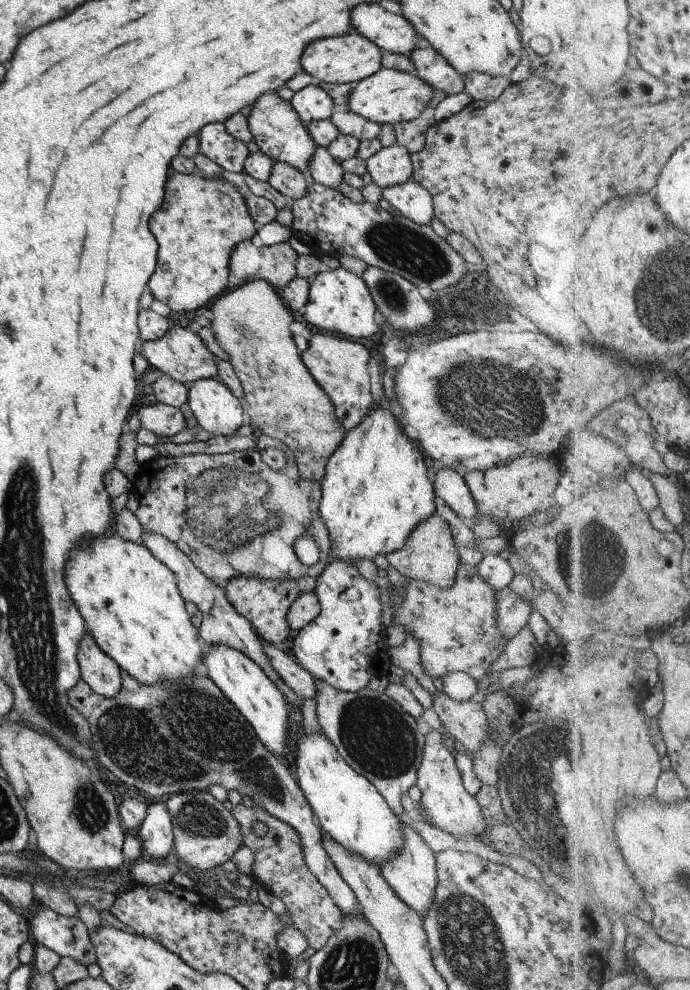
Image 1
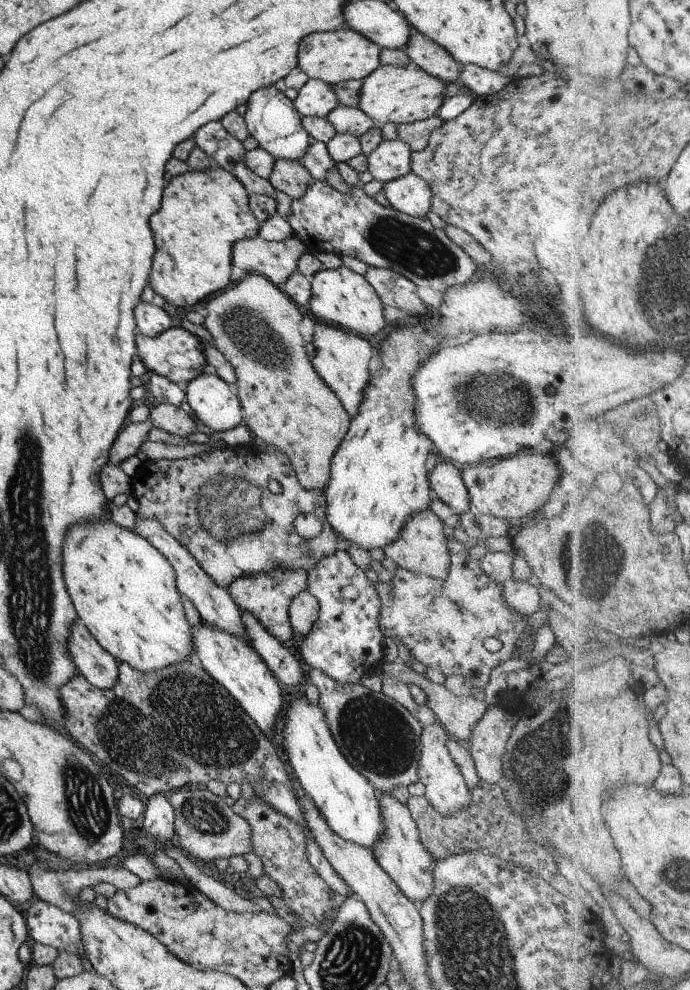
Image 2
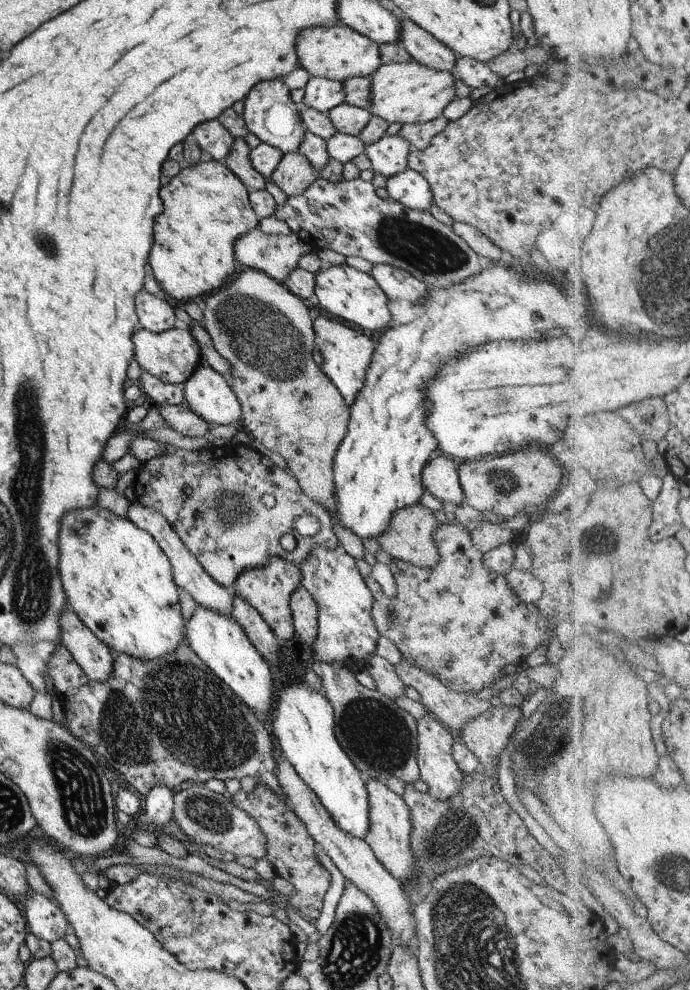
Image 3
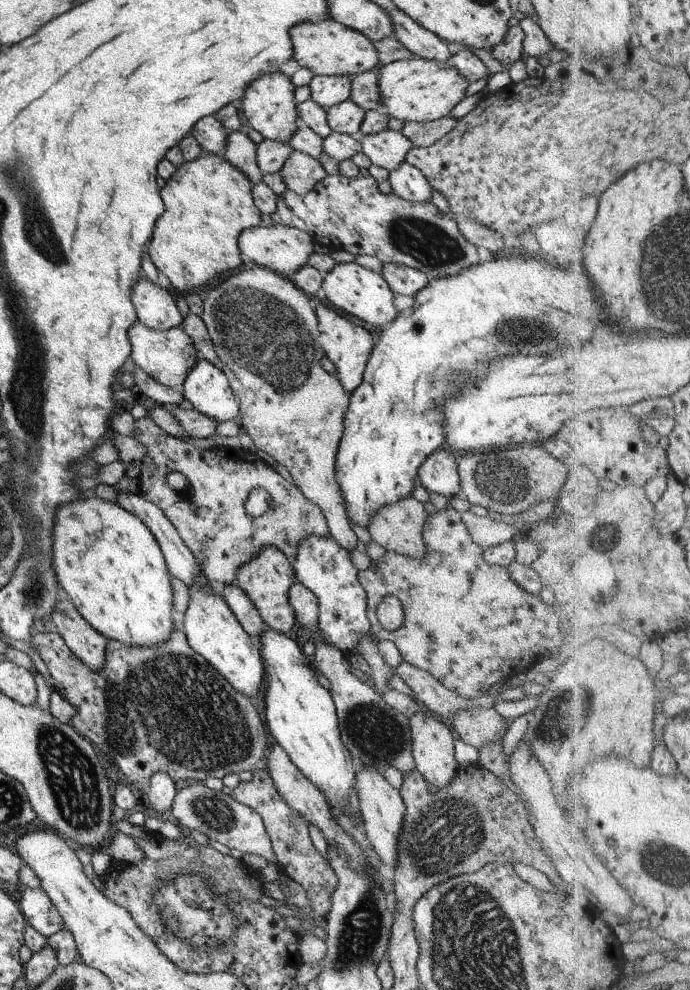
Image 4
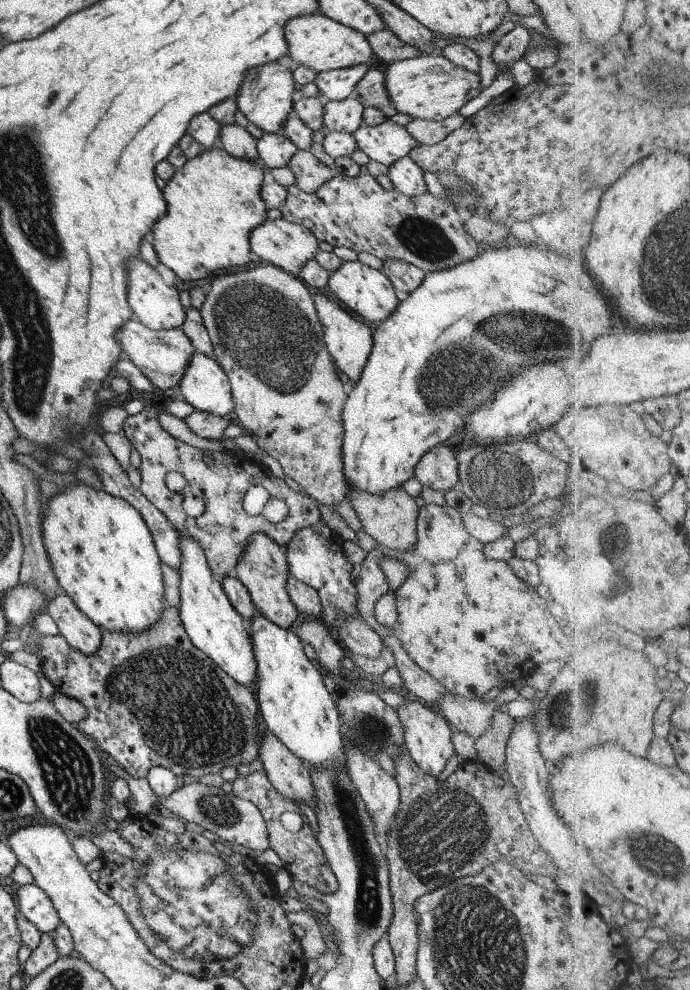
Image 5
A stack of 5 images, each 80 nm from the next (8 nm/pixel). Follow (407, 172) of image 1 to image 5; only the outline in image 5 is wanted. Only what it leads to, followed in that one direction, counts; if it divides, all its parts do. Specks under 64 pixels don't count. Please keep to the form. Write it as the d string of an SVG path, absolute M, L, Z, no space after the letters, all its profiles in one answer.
M388 117L375 126L361 123L352 135L356 140L356 148L367 155L367 158L389 166L404 157L415 146L416 140L405 127L397 125Z

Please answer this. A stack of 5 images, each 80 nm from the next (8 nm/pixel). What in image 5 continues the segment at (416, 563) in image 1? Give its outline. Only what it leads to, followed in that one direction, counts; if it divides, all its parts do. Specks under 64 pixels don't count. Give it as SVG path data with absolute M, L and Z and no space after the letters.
M344 482L346 486L346 497L349 499L349 504L351 504L361 526L364 532L369 534L371 538L375 539L376 542L379 544L379 546L387 547L388 549L395 549L400 551L406 551L409 550L416 541L416 516L417 516L417 509L418 507L415 505L415 502L413 502L413 497L409 496L401 487L392 488L386 491L383 491L380 495L372 495L368 492L363 492L362 490L359 490L357 487L354 487L353 485L347 485L347 482Z

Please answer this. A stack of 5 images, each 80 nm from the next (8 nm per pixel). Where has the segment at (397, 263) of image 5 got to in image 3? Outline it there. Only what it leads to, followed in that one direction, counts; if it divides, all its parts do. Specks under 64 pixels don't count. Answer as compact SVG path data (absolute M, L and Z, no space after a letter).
M386 264L373 265L369 274L378 282L388 300L405 299L418 303L426 294L426 284L397 267Z

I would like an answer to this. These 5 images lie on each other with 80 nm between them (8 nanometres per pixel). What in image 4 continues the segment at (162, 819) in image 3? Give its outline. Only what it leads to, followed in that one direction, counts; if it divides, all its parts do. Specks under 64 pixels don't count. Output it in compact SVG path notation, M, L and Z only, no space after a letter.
M161 771L153 773L148 791L143 796L141 810L158 817L170 807L175 793L174 780L171 777Z

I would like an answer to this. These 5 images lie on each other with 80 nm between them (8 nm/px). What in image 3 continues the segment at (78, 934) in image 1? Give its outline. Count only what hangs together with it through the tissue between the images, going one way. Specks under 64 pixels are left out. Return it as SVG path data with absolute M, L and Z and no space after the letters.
M33 891L25 894L23 914L26 930L49 944L70 932L65 915L51 898L42 894Z

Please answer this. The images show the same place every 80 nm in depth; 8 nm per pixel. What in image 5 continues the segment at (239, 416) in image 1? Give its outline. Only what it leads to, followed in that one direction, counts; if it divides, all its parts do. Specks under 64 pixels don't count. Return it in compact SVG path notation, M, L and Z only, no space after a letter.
M194 351L178 386L183 400L195 411L220 417L232 411L227 375L211 357Z

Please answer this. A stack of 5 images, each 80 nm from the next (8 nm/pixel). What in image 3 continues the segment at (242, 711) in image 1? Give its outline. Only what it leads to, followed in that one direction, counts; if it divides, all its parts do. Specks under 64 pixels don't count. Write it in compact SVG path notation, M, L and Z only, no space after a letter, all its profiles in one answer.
M196 604L194 612L184 621L183 636L188 647L201 662L219 677L244 705L259 716L267 711L271 712L275 689L270 679L269 666L233 617Z

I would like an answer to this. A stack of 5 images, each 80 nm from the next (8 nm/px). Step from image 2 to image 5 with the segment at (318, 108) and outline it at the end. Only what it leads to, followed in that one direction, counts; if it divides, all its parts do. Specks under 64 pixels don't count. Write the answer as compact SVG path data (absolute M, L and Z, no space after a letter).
M361 63L347 68L318 72L313 82L320 92L321 100L343 100L369 70L370 63Z

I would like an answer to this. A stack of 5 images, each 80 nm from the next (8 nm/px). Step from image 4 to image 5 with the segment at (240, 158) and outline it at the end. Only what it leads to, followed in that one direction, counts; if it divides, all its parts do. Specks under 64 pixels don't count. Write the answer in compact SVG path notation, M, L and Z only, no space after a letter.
M235 122L220 125L217 144L235 158L257 161L256 138Z

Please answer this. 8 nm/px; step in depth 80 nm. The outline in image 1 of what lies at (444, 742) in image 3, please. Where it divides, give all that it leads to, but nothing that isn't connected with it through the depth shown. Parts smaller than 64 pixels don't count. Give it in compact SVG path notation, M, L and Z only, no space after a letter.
M429 730L424 736L422 758L416 771L415 785L421 792L418 808L429 825L452 835L461 837L468 842L482 838L487 830L481 808L462 786L460 774L454 764L454 758L449 749L441 745L441 733Z

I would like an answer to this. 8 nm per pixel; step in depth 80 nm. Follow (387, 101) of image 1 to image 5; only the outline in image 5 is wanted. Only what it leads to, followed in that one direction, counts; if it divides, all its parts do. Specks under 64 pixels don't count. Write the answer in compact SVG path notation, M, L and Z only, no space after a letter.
M439 53L392 62L384 72L384 87L396 112L408 114L413 119L430 121L440 121L454 115L482 90L477 72L455 66Z

